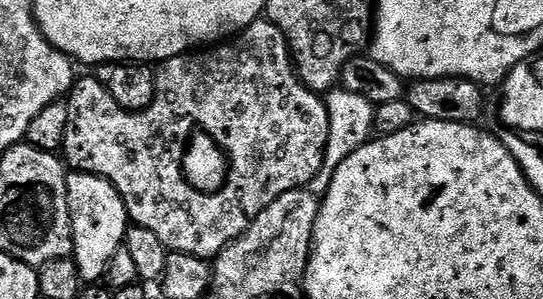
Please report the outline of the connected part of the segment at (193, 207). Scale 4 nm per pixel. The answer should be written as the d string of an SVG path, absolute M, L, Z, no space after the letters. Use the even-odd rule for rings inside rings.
M265 17L257 19L247 30L228 41L209 45L204 49L194 49L179 57L171 57L156 68L155 74L155 97L153 104L146 111L125 111L95 77L78 78L67 96L69 108L63 159L74 172L98 175L99 178L106 179L120 193L130 220L136 226L151 229L151 233L155 233L155 237L159 237L159 241L163 241L163 245L170 251L212 260L228 243L234 243L264 213L271 201L283 197L283 193L288 191L308 188L309 182L315 178L323 165L329 136L329 110L325 108L324 98L318 92L309 91L301 83L283 33ZM193 183L205 183L205 191Z

